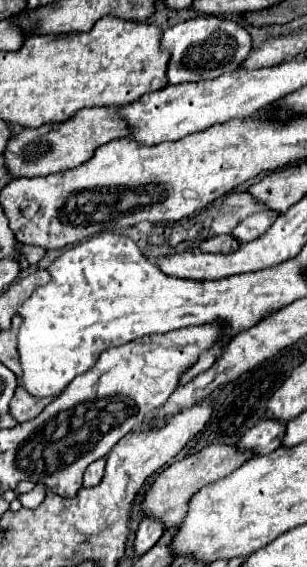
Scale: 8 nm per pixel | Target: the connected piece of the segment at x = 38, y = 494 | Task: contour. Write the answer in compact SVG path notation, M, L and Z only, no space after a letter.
M36 484L34 490L30 490L26 494L18 494L18 500L20 500L20 504L24 508L30 508L30 510L38 508L42 504L42 500L44 500L44 486L42 484Z

